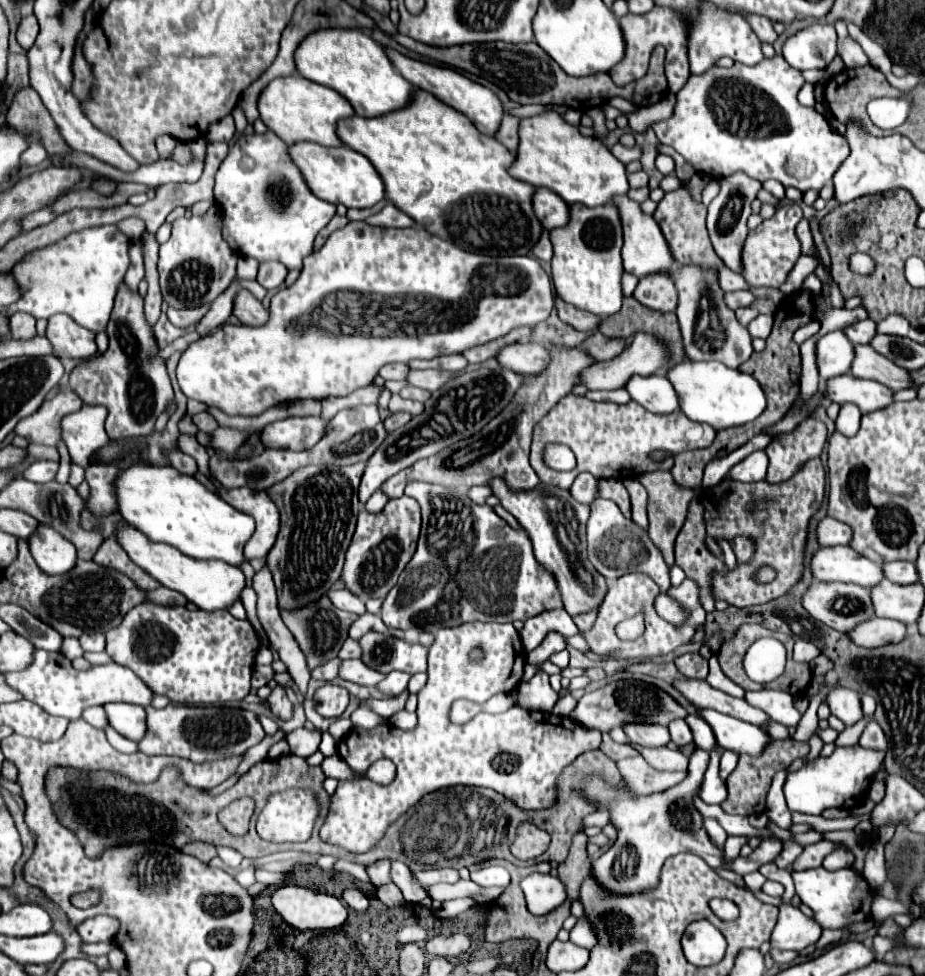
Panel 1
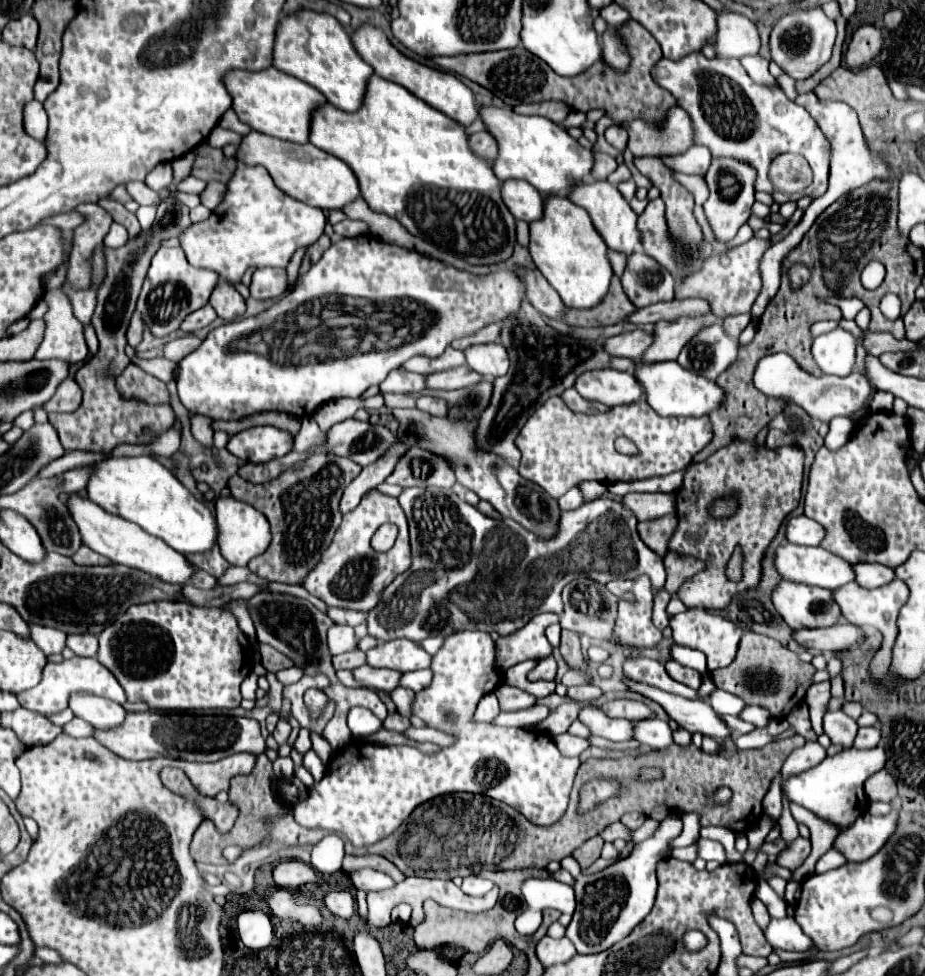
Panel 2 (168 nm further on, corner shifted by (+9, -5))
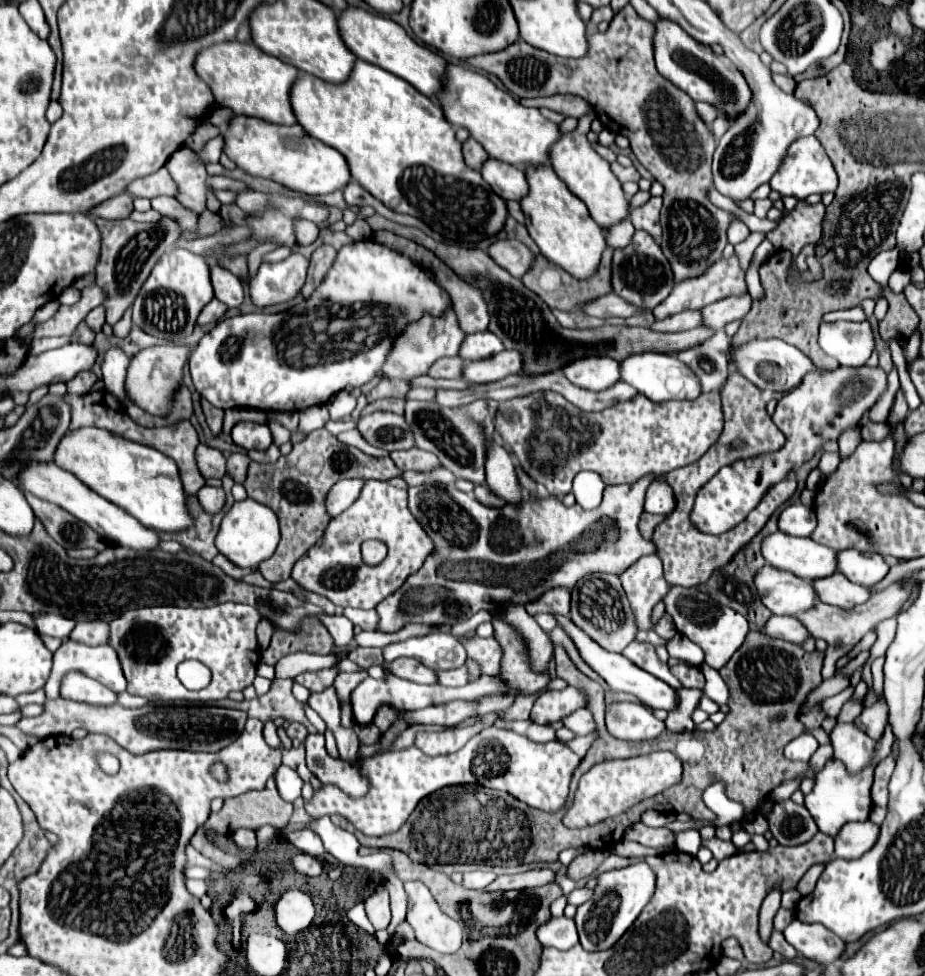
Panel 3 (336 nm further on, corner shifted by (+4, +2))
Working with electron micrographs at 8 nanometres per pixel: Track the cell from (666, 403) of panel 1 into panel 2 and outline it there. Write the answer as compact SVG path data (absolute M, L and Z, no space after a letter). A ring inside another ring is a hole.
M613 368L583 372L575 384L577 392L585 400L595 400L607 406L631 404L643 396L643 390L633 374L617 372Z

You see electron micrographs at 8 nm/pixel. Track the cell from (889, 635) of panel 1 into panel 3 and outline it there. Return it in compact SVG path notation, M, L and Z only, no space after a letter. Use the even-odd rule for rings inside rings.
M772 615L764 627L764 633L768 633L770 637L776 637L776 639L798 643L798 645L802 645L806 639L810 639L810 631L796 617Z

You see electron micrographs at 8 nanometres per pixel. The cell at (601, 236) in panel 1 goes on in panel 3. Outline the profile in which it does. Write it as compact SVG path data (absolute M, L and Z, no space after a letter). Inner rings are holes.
M540 165L538 169L526 169L530 193L520 201L526 215L526 229L540 247L540 253L576 281L586 281L598 271L602 253L606 249L604 233L600 225L590 217L588 207L558 179L552 165Z

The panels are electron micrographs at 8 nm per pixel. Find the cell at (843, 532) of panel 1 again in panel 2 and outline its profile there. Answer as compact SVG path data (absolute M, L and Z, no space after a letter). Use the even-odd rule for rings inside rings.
M797 516L797 518L789 518L785 536L787 536L787 542L791 544L817 546L823 540L825 532L823 532L823 526L817 524L815 520L807 516Z

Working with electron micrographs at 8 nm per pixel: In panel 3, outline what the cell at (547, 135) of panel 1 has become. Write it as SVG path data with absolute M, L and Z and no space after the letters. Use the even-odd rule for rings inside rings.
M448 65L448 85L440 93L438 101L452 125L466 127L470 135L482 143L492 159L504 161L514 167L538 167L548 163L552 145L564 135L560 127L546 119L538 109L522 107L510 93L498 89L488 77L470 69Z

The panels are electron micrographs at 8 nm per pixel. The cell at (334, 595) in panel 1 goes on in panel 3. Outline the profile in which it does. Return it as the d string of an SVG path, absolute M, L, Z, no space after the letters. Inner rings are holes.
M346 607L346 609L344 609L344 615L346 615L354 625L362 627L364 631L376 629L376 625L378 625L378 615L376 615L374 609L368 611L368 609L352 609L352 607Z

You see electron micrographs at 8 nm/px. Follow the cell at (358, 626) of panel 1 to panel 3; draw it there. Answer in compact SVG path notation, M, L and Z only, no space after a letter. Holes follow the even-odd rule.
M324 615L322 623L326 625L326 629L332 633L334 637L334 647L346 647L352 639L354 639L354 625L350 625L350 619L346 619L344 615L334 617L334 615Z

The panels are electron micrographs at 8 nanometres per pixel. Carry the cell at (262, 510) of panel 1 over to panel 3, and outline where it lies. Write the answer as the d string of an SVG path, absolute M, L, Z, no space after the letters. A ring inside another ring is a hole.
M244 499L244 501L234 501L234 505L224 515L218 537L216 537L216 547L222 555L226 555L238 567L254 569L260 561L272 557L278 541L280 541L280 531L278 531L276 513L258 501Z

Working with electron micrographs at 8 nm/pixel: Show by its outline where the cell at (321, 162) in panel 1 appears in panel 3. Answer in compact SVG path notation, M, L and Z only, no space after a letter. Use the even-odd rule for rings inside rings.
M236 115L230 121L224 137L224 151L240 169L256 177L272 179L292 191L306 193L310 197L344 189L352 179L344 155L310 137L300 125L272 125L270 121Z

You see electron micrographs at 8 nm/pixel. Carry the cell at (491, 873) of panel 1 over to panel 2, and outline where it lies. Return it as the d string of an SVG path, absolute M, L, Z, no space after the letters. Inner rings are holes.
M471 874L463 878L461 890L469 896L483 896L493 888L493 882L487 878L481 878L477 874Z

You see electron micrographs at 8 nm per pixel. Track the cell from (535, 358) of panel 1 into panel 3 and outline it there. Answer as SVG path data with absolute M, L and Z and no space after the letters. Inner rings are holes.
M480 331L480 333L466 335L466 339L460 347L460 357L472 361L472 359L486 359L486 357L492 357L494 353L502 353L502 351L504 351L504 345L494 333Z

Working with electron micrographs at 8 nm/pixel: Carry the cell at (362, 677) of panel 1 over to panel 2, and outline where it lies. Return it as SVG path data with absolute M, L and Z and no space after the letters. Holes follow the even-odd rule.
M361 666L353 670L355 678L363 682L365 688L377 688L377 690L387 690L393 692L399 686L399 680L403 672L391 670L391 668L373 668L373 666Z

